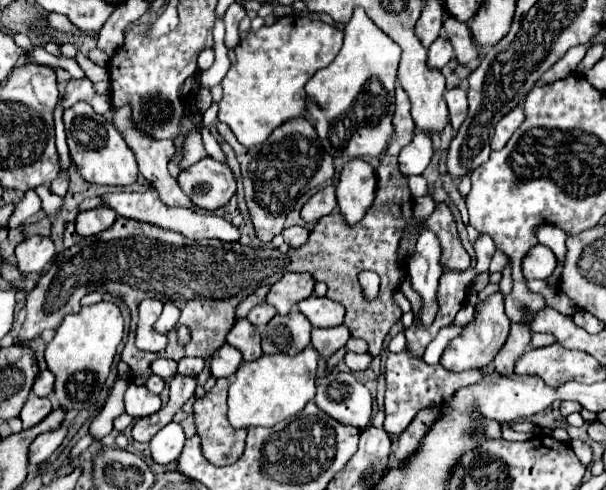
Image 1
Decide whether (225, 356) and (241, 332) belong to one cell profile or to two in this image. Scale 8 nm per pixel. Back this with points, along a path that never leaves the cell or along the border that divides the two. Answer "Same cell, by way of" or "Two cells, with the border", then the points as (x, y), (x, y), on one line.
Two cells, with the border (226, 342), (232, 345), (232, 347), (236, 347), (238, 351), (241, 351), (241, 354), (243, 355), (243, 362)

